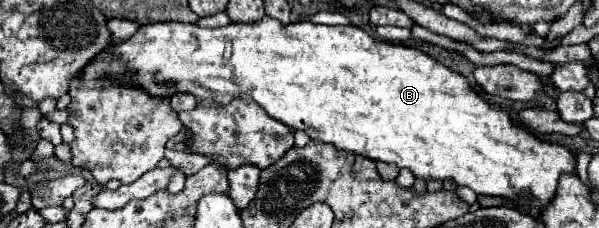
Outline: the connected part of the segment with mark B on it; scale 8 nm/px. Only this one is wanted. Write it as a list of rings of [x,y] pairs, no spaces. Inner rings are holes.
[[[264,17],[258,23],[240,23],[240,25],[230,23],[230,25],[218,27],[218,29],[200,29],[200,27],[190,25],[190,23],[150,23],[150,27],[140,27],[140,31],[134,37],[130,37],[128,41],[122,41],[120,45],[110,47],[110,51],[104,51],[102,55],[98,55],[98,59],[94,59],[90,65],[86,65],[84,79],[98,79],[98,77],[130,81],[130,83],[136,83],[136,85],[144,87],[146,91],[150,91],[150,95],[164,97],[164,99],[170,99],[174,93],[192,93],[198,101],[214,99],[216,103],[228,103],[238,95],[248,95],[270,117],[286,123],[292,129],[304,131],[314,141],[332,143],[332,145],[336,145],[338,151],[348,151],[348,153],[354,153],[354,155],[362,155],[362,157],[368,157],[372,161],[394,163],[398,169],[410,169],[414,173],[414,177],[424,179],[424,181],[452,179],[452,181],[456,181],[456,185],[470,187],[478,195],[502,197],[502,199],[508,199],[508,201],[516,201],[520,197],[524,201],[524,205],[528,205],[530,199],[536,199],[542,205],[542,209],[554,199],[560,175],[562,173],[576,173],[576,157],[574,157],[574,153],[570,153],[564,145],[542,141],[532,131],[524,129],[522,125],[516,125],[506,111],[494,109],[490,103],[486,103],[474,91],[474,87],[468,83],[468,79],[464,75],[460,75],[460,73],[448,69],[446,65],[434,61],[432,57],[428,57],[420,49],[378,41],[378,39],[370,37],[366,31],[362,31],[358,27],[352,27],[352,25],[348,25],[348,27],[328,27],[328,25],[316,25],[316,23],[310,23],[310,21],[298,21],[298,23],[290,23],[290,25],[282,27],[272,17]]]

